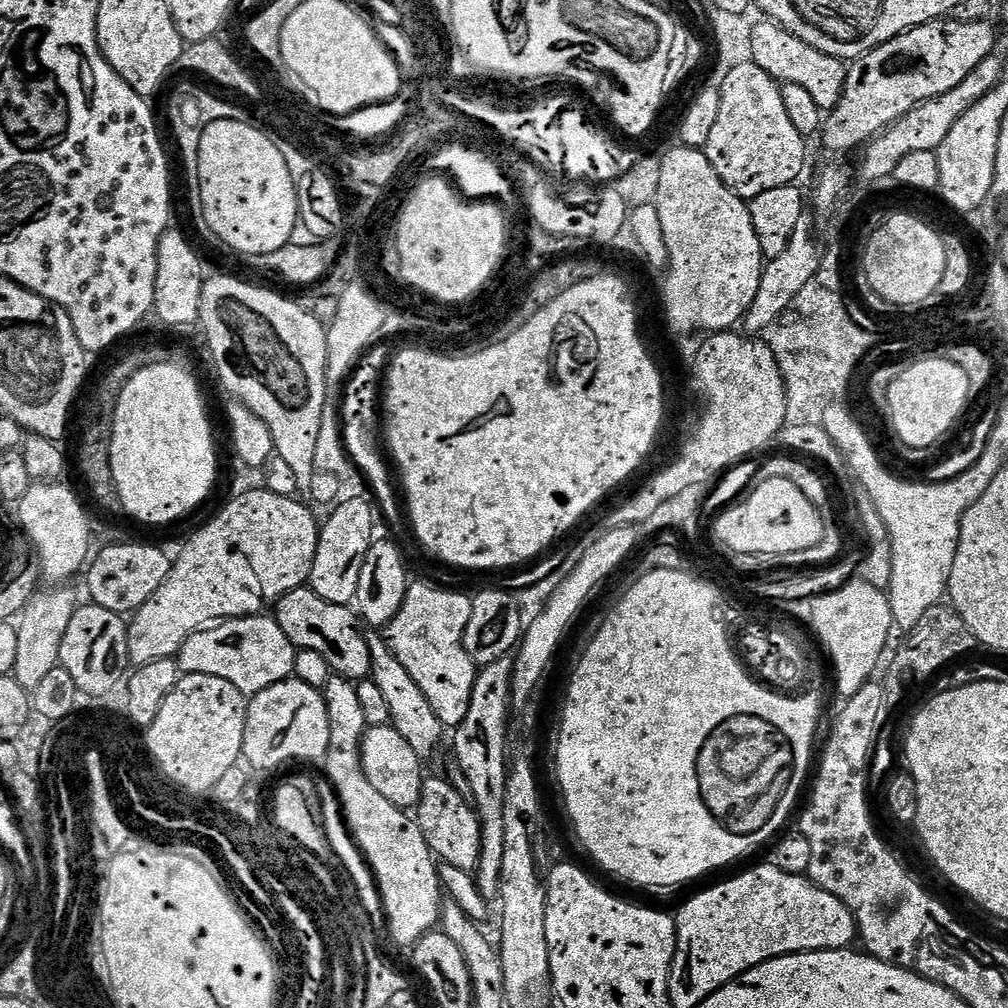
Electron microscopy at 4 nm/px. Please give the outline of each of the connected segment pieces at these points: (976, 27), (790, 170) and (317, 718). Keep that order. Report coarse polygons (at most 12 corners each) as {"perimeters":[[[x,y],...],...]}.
{"perimeters":[[[935,22],[851,61],[818,140],[832,156],[946,94],[991,23]],[[756,64],[719,81],[702,151],[747,202],[795,185],[805,137]],[[289,678],[248,700],[243,759],[323,761],[321,689]]]}

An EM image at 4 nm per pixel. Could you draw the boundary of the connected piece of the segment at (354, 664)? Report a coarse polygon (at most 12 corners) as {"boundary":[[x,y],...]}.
{"boundary":[[312,587],[276,601],[274,619],[297,650],[335,675],[371,677],[368,636],[349,605]]}

